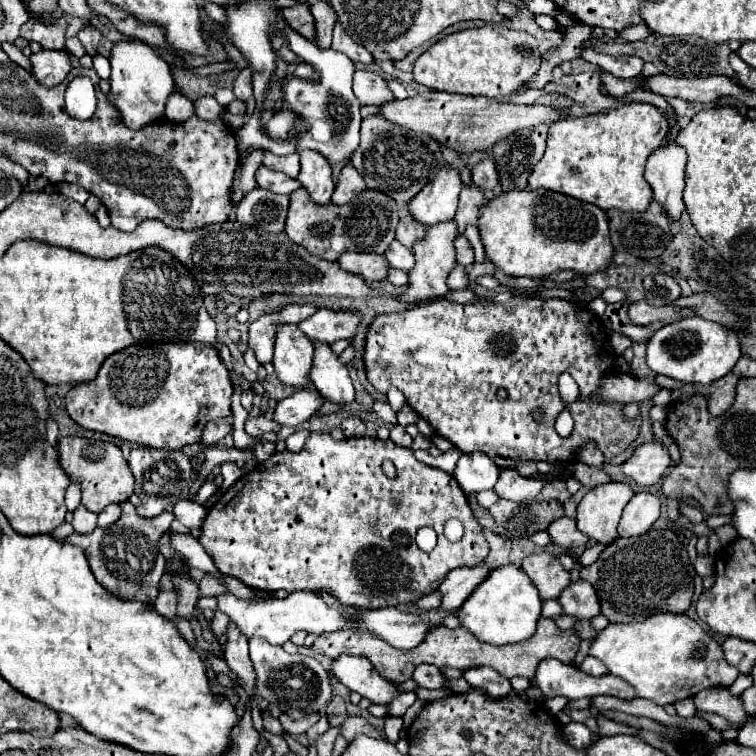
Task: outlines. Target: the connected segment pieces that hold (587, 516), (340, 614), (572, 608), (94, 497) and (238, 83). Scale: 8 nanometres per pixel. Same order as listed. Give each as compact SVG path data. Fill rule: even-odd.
M606 482L592 488L576 508L578 530L600 544L610 544L618 538L616 526L630 496L634 492L626 482Z
M292 592L286 598L278 600L240 600L232 594L220 594L216 596L216 610L224 612L232 624L250 640L254 636L268 640L270 644L284 644L290 640L290 636L298 630L306 630L310 634L326 634L326 632L336 632L342 628L348 628L348 612L340 606L326 606L320 598L318 592Z
M584 580L568 584L558 596L558 604L562 608L562 614L574 616L578 620L590 620L596 614L600 614L600 604L594 588L586 584Z
M60 438L56 444L60 466L68 474L72 482L80 484L82 490L82 506L90 512L102 512L108 504L120 504L128 500L134 492L134 476L128 468L128 462L122 456L122 450L110 442L90 442L86 438Z
M244 68L238 78L234 80L234 96L240 98L242 102L248 102L252 98L252 84L250 84L250 72Z

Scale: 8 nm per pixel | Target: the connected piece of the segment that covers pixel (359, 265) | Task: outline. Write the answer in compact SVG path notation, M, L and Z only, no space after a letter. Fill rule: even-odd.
M346 252L338 260L338 266L344 270L362 276L366 282L374 280L384 280L386 278L386 268L388 262L384 256L378 254L366 254L366 252Z

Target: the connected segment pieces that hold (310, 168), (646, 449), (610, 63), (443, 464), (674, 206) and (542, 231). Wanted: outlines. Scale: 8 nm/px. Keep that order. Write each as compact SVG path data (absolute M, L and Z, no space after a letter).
M312 150L300 152L300 164L302 164L302 170L298 174L298 180L308 190L310 198L316 204L328 204L334 192L330 164L318 152L312 152Z
M654 440L638 446L634 454L624 464L620 464L620 470L624 476L638 482L640 486L652 486L662 480L668 466L670 456L666 448L658 440Z
M584 50L582 58L600 66L604 72L610 72L618 78L634 78L640 76L640 70L644 66L644 60L638 56L610 56L610 54L598 54L592 50Z
M452 448L443 455L434 457L430 456L427 450L419 449L414 451L414 456L416 456L420 462L428 464L428 466L436 466L436 468L440 468L440 470L452 474L452 472L454 472L454 466L456 466L456 462L458 462L458 458L462 456L462 452L456 450L456 448Z
M674 114L674 122L670 122L670 132L666 136L666 146L654 150L646 162L646 180L654 190L654 200L658 200L672 220L680 220L684 212L682 190L684 190L684 166L686 166L686 150L676 142L678 136L678 120Z
M546 188L502 192L480 208L478 232L486 256L508 276L544 278L560 270L592 274L612 260L608 216L602 208Z

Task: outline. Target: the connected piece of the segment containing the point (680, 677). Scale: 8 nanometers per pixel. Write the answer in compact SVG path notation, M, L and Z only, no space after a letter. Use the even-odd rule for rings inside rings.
M656 614L638 624L610 624L602 632L598 632L598 636L594 638L594 642L590 646L590 656L604 662L610 674L626 680L636 690L638 698L652 700L658 706L666 706L666 704L672 704L674 700L682 700L682 698L692 698L704 688L712 688L712 686L728 688L740 674L734 666L730 666L724 660L722 646L716 644L716 640L712 636L708 636L686 614Z

